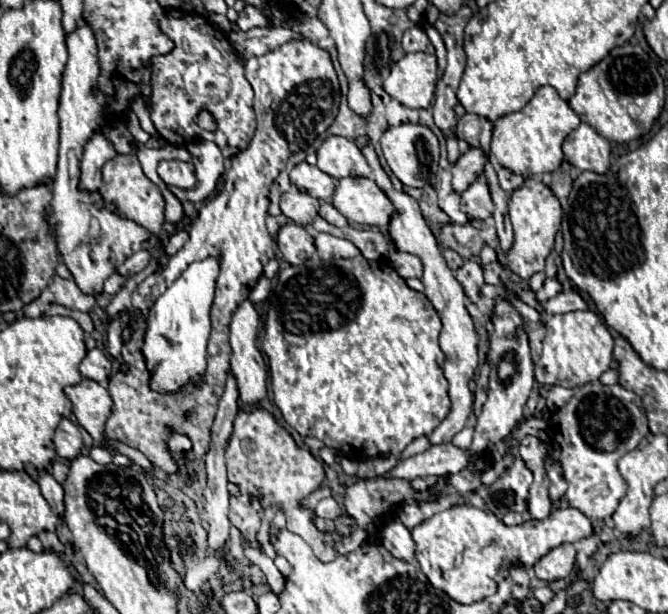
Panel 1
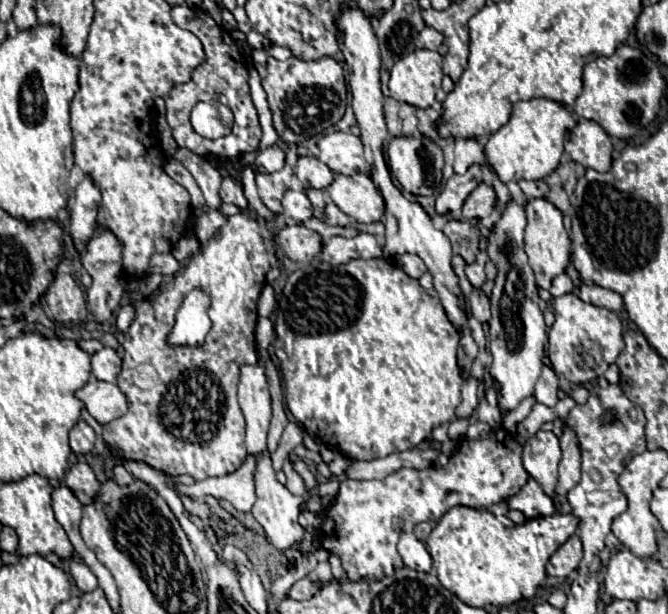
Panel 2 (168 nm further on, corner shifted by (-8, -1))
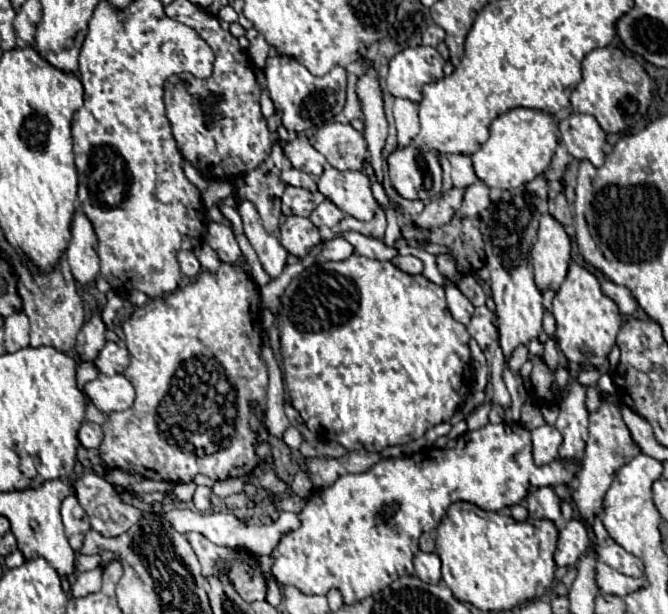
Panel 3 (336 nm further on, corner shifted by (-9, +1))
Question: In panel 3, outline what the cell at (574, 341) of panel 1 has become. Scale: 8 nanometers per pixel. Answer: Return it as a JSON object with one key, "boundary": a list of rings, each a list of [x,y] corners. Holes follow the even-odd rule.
{"boundary":[[[571,262],[567,278],[557,290],[557,296],[553,298],[553,316],[557,322],[555,338],[559,350],[569,362],[579,366],[591,364],[603,370],[609,368],[607,356],[615,346],[619,328],[623,323],[622,316],[619,314],[617,304],[601,292],[597,278],[591,272],[587,272],[583,266]]]}

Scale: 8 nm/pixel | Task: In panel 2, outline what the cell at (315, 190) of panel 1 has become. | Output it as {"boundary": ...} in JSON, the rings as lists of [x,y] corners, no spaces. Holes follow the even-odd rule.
{"boundary":[[[300,156],[294,174],[304,188],[328,188],[328,184],[334,180],[334,172],[314,156]]]}

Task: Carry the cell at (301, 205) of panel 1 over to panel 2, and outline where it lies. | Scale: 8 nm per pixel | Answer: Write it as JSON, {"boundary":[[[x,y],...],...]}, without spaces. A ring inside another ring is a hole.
{"boundary":[[[286,190],[282,206],[284,206],[282,214],[286,218],[292,218],[294,222],[306,222],[312,218],[312,204],[302,190]]]}

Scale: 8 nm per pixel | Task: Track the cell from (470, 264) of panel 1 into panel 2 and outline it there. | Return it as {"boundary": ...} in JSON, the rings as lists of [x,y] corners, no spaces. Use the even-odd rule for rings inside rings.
{"boundary":[[[476,288],[470,294],[470,308],[472,308],[474,318],[480,324],[484,324],[484,322],[490,320],[490,300],[480,290],[476,290]]]}

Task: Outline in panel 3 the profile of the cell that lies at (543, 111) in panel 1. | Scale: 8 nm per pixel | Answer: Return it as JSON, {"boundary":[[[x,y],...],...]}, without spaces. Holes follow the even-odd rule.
{"boundary":[[[511,108],[509,112],[495,118],[489,130],[489,140],[471,156],[475,174],[487,186],[511,190],[525,182],[531,182],[551,166],[559,144],[557,124],[551,114],[533,108]]]}

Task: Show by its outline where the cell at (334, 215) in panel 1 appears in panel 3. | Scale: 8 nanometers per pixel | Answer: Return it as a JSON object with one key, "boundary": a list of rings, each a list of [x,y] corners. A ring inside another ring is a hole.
{"boundary":[[[323,200],[313,212],[311,212],[311,222],[315,226],[337,226],[337,222],[341,222],[341,218],[345,218],[345,212],[341,212],[333,202],[329,200]]]}

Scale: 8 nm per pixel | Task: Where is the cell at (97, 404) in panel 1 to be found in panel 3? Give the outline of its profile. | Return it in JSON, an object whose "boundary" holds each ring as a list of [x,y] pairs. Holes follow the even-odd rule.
{"boundary":[[[99,374],[93,382],[87,382],[83,390],[89,396],[89,400],[105,414],[123,412],[135,400],[135,390],[123,374],[117,376]]]}

